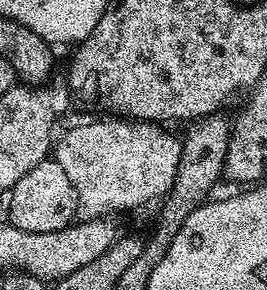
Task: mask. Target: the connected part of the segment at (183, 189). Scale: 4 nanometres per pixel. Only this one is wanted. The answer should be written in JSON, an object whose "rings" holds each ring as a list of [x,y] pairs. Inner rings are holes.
{"rings":[[[222,114],[207,115],[204,118],[195,119],[187,127],[188,135],[183,135],[180,143],[180,163],[172,185],[172,195],[163,203],[165,204],[164,211],[161,212],[160,219],[158,219],[158,225],[162,228],[173,230],[174,233],[179,232],[181,222],[196,207],[207,201],[208,195],[206,194],[217,180],[223,177],[225,156],[231,134],[229,119],[226,120],[224,116]]]}

